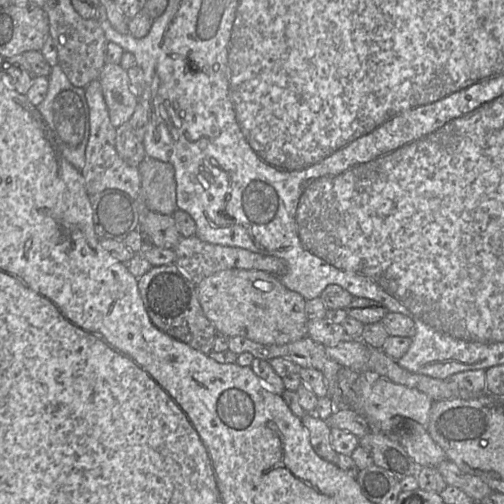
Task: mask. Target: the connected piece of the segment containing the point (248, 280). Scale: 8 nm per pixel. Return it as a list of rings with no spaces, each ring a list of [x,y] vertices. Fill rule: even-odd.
[[[226,269],[204,278],[195,287],[205,316],[216,331],[227,337],[241,336],[264,345],[285,345],[307,336],[306,300],[299,293],[286,288],[277,276],[267,271]]]

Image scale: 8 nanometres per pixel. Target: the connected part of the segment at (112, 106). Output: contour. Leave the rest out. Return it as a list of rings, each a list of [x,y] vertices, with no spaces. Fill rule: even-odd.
[[[105,63],[98,80],[114,127],[126,123],[132,116],[139,96],[130,84],[127,71],[120,64]]]

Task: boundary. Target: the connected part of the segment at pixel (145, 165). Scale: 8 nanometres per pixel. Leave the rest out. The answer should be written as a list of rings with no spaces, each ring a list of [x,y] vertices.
[[[146,156],[138,165],[142,200],[147,209],[172,215],[177,209],[175,170],[172,164]]]

